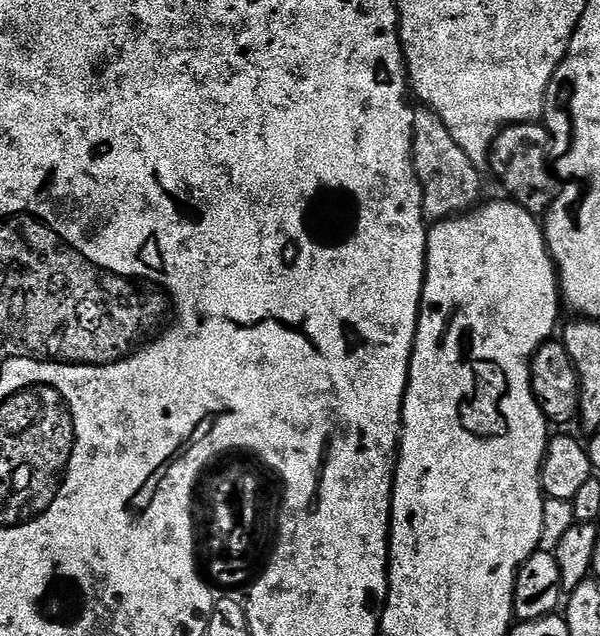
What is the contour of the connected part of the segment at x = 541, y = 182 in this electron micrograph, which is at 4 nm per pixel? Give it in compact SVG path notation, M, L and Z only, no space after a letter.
M519 123L507 125L494 144L490 147L489 172L498 176L500 184L506 188L505 196L524 207L529 213L545 215L555 208L554 196L558 185L554 182L554 173L550 170L550 140L552 134L545 124Z

